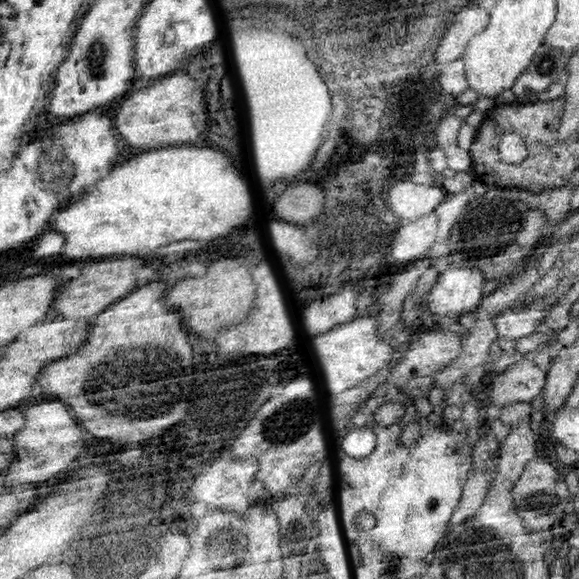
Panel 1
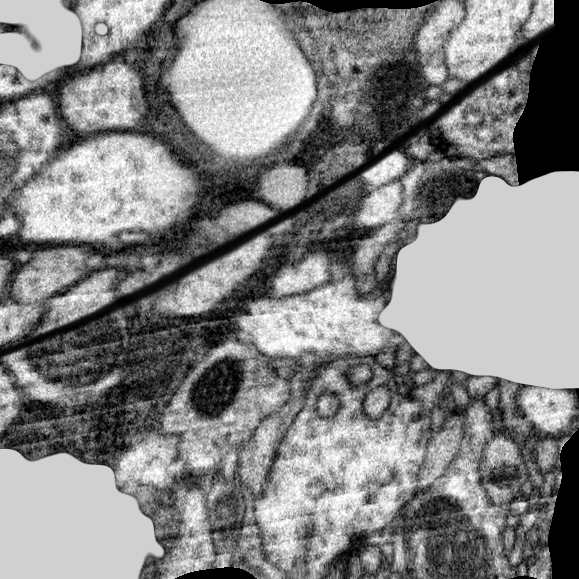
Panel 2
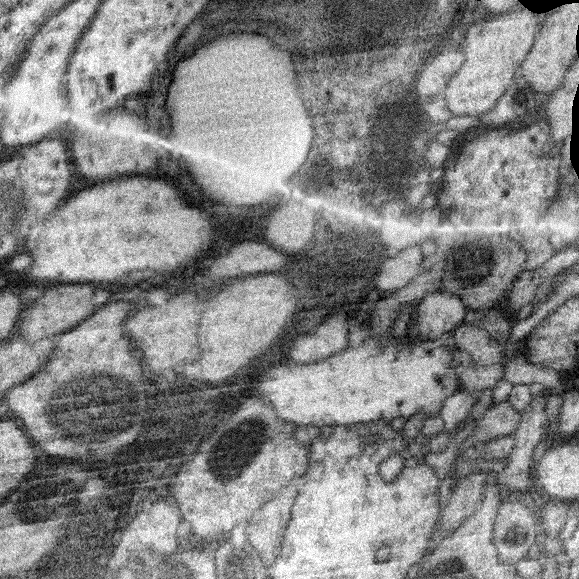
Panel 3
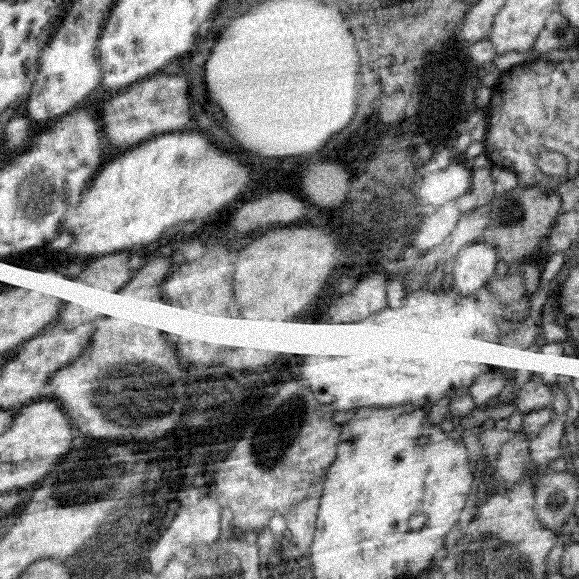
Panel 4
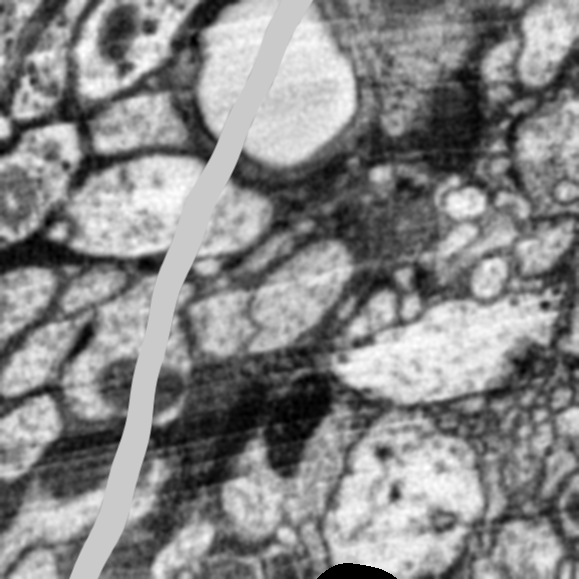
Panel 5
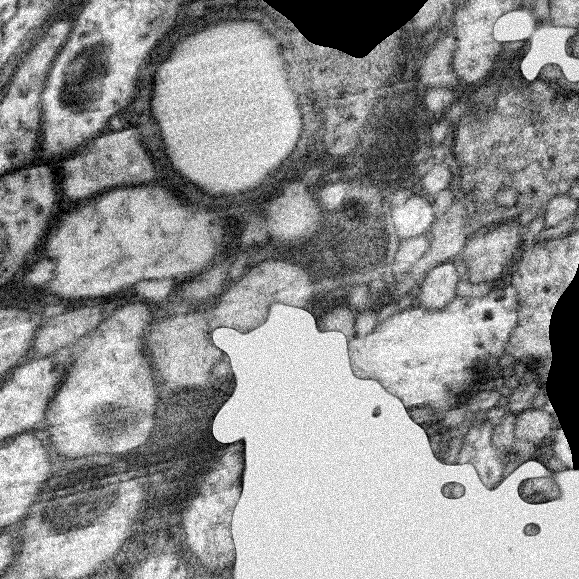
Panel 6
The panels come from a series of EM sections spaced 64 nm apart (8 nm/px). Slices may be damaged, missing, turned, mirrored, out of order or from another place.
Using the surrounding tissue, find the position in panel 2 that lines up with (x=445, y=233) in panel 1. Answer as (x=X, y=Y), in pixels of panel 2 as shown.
(x=406, y=201)

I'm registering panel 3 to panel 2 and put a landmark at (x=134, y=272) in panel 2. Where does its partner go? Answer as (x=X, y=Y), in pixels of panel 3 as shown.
(x=137, y=308)

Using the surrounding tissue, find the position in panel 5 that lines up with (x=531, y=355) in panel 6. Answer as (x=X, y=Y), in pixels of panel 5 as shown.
(x=578, y=352)

